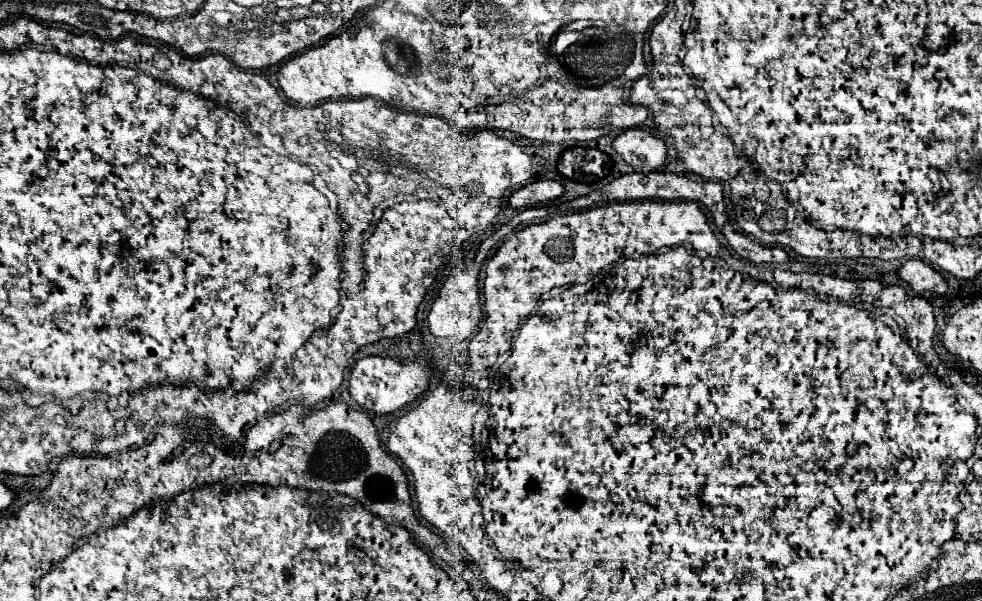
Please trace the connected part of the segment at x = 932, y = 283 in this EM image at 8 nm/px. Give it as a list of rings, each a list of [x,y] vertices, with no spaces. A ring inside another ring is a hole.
[[[907,260],[897,270],[897,276],[903,282],[907,282],[915,294],[921,294],[925,290],[935,292],[935,294],[945,294],[947,292],[947,282],[943,280],[943,276],[921,260]]]

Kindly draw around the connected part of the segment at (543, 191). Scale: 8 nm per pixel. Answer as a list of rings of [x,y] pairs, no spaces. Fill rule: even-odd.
[[[553,180],[531,182],[531,184],[519,188],[517,192],[511,194],[509,206],[511,208],[521,208],[521,206],[533,206],[533,204],[549,202],[549,200],[559,198],[563,192],[565,192],[565,186],[561,182],[553,182]]]

